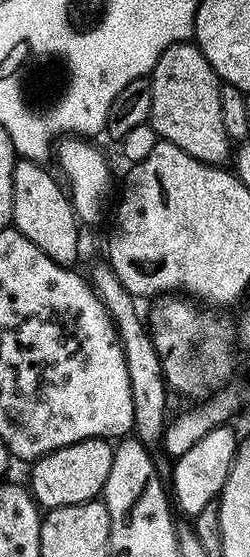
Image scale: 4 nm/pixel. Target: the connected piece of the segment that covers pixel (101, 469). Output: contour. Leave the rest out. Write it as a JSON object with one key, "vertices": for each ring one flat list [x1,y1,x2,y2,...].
{"vertices":[[85,439,32,463,29,489,40,507,62,508,96,499,103,491,113,461,112,445,103,439]]}

